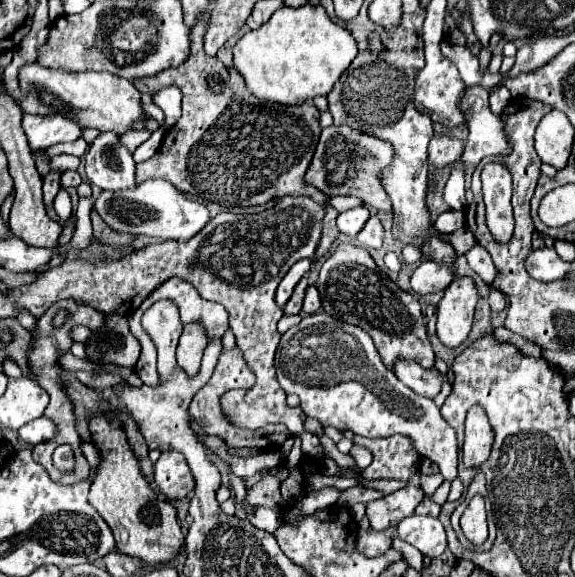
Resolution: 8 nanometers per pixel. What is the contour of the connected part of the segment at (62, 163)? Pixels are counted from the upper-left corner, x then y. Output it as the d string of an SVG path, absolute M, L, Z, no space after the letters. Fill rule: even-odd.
M69 154L53 156L50 161L51 171L65 172L67 170L77 170L79 165L80 158Z

